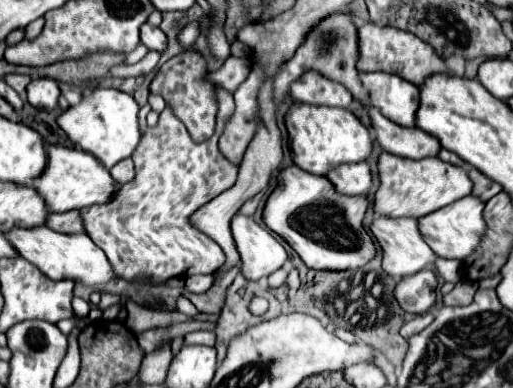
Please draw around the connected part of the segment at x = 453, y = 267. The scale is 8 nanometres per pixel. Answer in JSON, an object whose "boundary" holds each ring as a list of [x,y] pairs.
{"boundary":[[[435,259],[435,267],[439,271],[439,275],[447,281],[447,283],[457,283],[461,279],[461,261],[457,259]]]}

